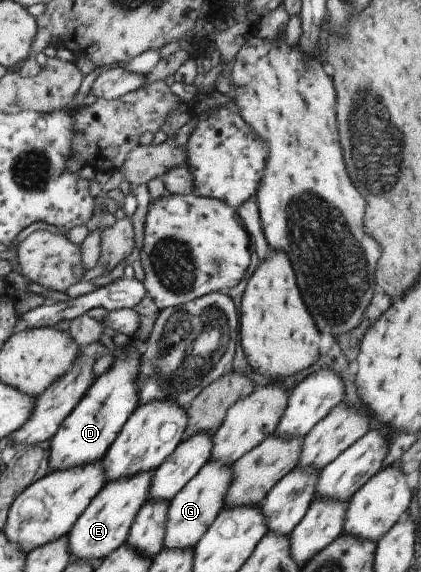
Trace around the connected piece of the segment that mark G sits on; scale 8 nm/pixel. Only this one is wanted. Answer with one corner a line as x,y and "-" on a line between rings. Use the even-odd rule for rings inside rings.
208,460
194,477
169,500
163,535
163,548
182,550
193,548
210,523
224,507
225,495
231,482
231,465

